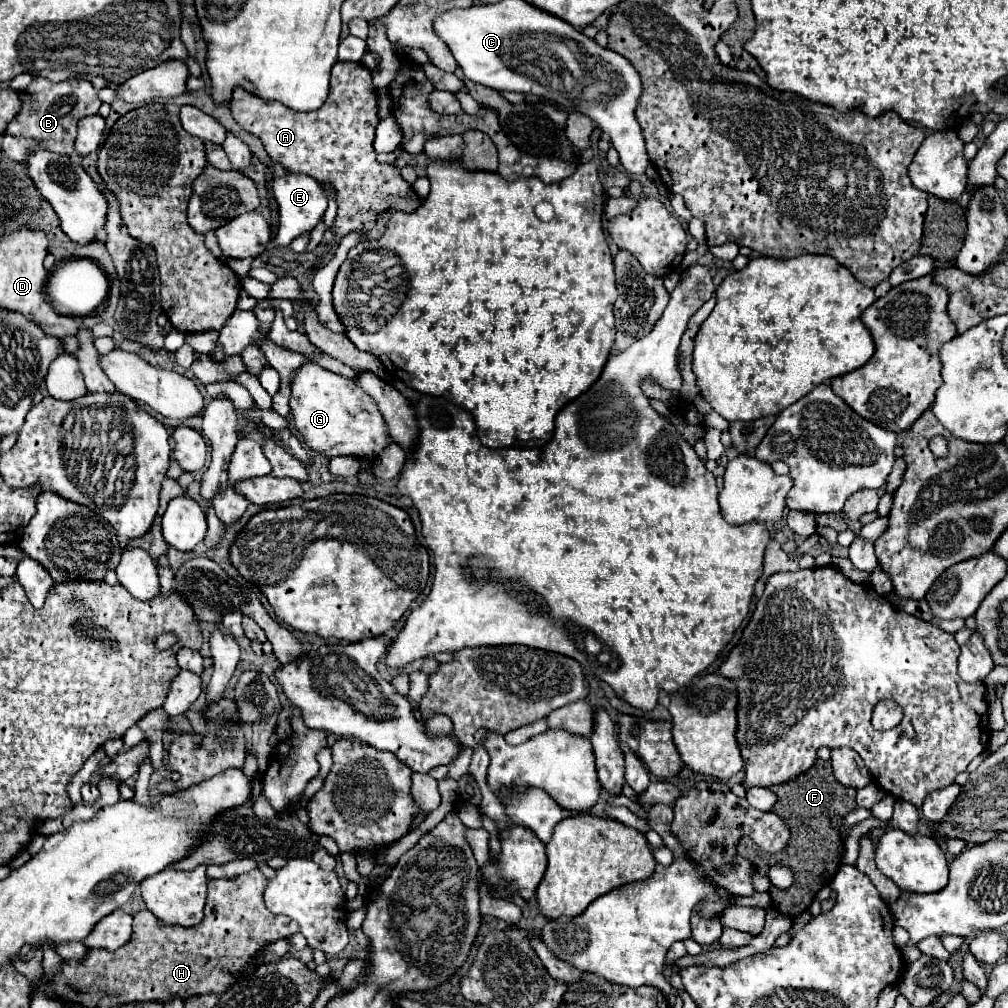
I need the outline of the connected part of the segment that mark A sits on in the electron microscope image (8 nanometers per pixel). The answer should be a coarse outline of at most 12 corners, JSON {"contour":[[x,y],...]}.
{"contour":[[332,67],[296,113],[240,87],[230,111],[288,173],[334,189],[336,245],[378,239],[422,199],[372,143],[378,89]]}

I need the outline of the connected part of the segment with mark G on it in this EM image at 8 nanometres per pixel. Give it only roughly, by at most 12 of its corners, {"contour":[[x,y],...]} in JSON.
{"contour":[[302,365],[294,425],[314,453],[376,461],[390,445],[356,381]]}

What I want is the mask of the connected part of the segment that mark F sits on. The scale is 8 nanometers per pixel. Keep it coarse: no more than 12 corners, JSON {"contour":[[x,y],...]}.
{"contour":[[830,761],[770,789],[786,821],[794,871],[772,887],[776,911],[794,919],[834,879],[844,841],[830,819],[856,807]]}

